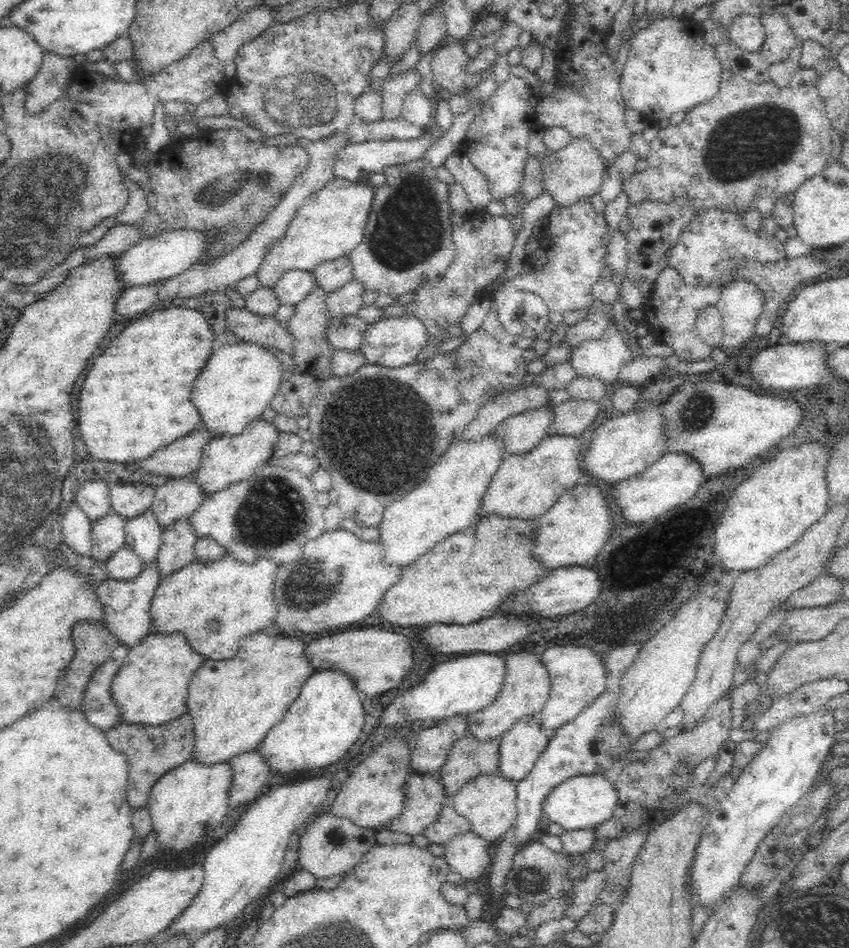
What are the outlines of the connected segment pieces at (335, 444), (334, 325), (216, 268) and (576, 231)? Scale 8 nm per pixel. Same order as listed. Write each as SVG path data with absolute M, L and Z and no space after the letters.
M494 303L483 322L449 357L436 353L425 363L414 361L392 369L364 365L341 379L331 376L320 386L320 392L307 414L311 442L316 448L315 457L331 476L331 488L338 493L337 507L360 527L374 527L388 501L401 497L425 481L440 456L461 440L463 430L476 410L486 400L494 398L500 386L519 386L518 382L525 376L524 370L517 370L518 348L512 348L512 342L508 342L509 330L498 321Z
M354 315L328 320L324 326L324 343L331 350L357 351L366 323Z
M332 138L332 140L322 140L321 142L307 142L306 140L298 140L306 143L306 152L309 155L309 163L302 175L284 191L272 212L261 222L258 227L254 228L254 232L250 234L250 238L244 241L240 248L236 248L234 252L226 254L224 258L220 258L218 262L214 262L212 266L191 266L185 271L179 272L176 276L165 278L158 281L155 286L154 298L156 302L166 302L166 300L174 300L174 298L188 298L194 295L204 294L204 292L216 291L225 288L227 284L234 281L240 281L246 276L254 276L258 274L258 270L264 264L266 254L280 244L280 240L288 234L290 222L294 220L294 216L300 210L301 204L317 190L320 190L331 178L331 164L333 154L342 147L346 146L343 140Z
M588 199L580 200L570 208L555 206L548 217L546 234L538 239L538 248L526 255L522 274L512 284L514 288L537 294L548 307L546 330L538 336L544 341L548 341L556 327L567 320L570 311L590 308L595 300L591 284L598 277L610 276L611 269L602 265L602 256L608 248L603 237L604 223Z

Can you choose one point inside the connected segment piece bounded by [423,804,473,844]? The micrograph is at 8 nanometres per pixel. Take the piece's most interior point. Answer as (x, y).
(451, 823)

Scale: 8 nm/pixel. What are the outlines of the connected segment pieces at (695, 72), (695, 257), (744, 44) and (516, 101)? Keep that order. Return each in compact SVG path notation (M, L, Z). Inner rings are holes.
M690 16L650 18L633 36L619 78L625 108L638 112L646 124L656 124L676 112L688 112L717 89L722 66L708 42L696 41L699 23Z
M708 210L704 214L694 214L692 218L692 224L688 226L688 232L686 236L682 238L682 242L670 252L670 265L674 265L680 275L684 277L684 281L688 283L695 283L700 281L709 281L710 279L717 279L719 274L727 269L727 266L731 263L734 255L744 255L752 257L760 262L766 261L778 261L785 258L785 247L775 238L770 238L766 233L759 231L750 231L747 228L743 228L740 225L740 215L732 214L731 212L722 212L721 210Z
M742 15L735 18L730 26L730 35L736 39L740 47L751 54L758 54L766 40L762 18L754 15Z
M508 75L485 102L463 140L468 144L465 155L473 167L485 176L489 193L495 200L500 201L506 195L515 194L520 184L523 162L528 158L527 144L532 128L530 120L534 120L532 116L538 99L526 77Z

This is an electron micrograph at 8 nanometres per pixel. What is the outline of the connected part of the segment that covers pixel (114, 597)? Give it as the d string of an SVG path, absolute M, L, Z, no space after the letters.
M153 564L142 570L140 578L135 580L114 580L107 579L94 590L95 602L101 613L101 623L104 628L114 637L114 640L122 648L130 649L140 644L149 632L148 608L149 600L152 598L154 587L160 580Z

